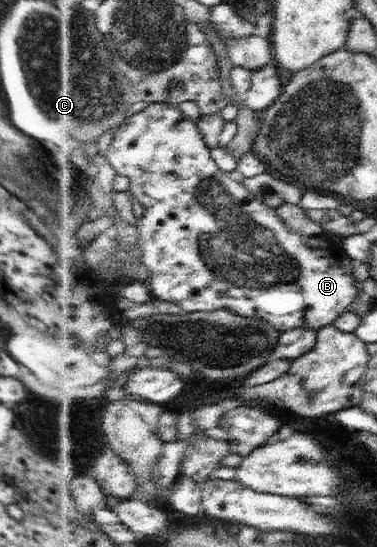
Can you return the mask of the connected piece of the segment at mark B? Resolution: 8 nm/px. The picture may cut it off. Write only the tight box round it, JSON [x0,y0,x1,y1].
[107,103,359,331]

